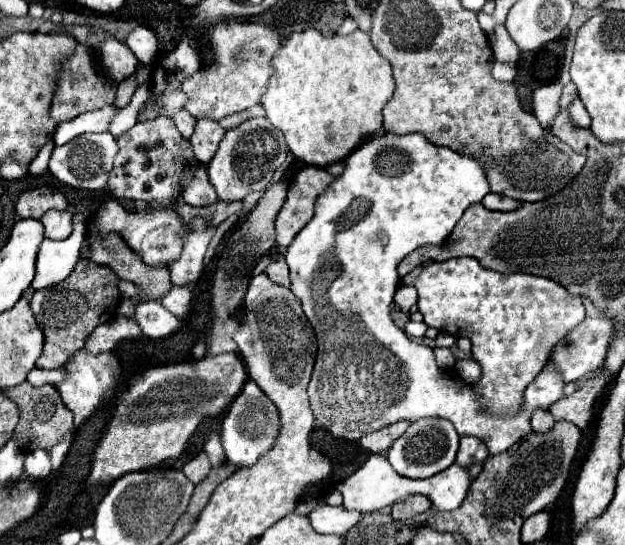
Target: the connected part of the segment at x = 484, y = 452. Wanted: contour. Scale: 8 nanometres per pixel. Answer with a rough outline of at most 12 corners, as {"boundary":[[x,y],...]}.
{"boundary":[[463,436],[457,464],[473,466],[489,456],[481,438]]}

